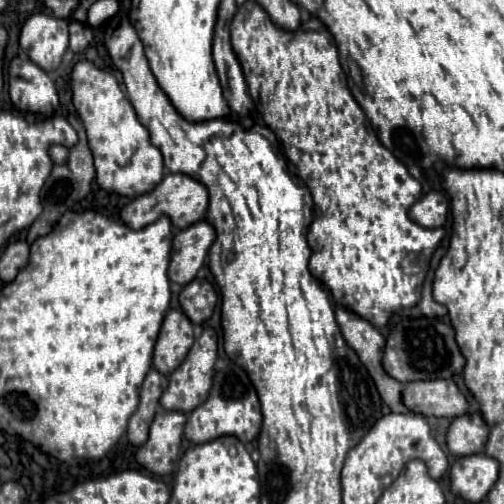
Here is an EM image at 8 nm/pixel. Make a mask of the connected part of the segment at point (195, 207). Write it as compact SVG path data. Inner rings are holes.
M169 174L165 176L149 194L137 196L135 200L131 200L123 210L121 210L121 220L129 226L129 228L143 228L151 222L155 222L159 216L169 216L171 224L179 230L195 224L207 210L207 188L193 180L187 174Z

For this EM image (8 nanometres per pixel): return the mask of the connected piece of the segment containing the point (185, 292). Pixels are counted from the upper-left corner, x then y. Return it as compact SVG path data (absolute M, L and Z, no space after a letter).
M193 280L179 294L181 310L193 324L203 324L213 314L215 302L217 292L207 280Z

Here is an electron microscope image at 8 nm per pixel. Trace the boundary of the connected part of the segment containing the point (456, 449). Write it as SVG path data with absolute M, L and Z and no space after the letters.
M475 412L475 414L457 416L447 428L445 440L453 456L471 456L483 450L487 436L489 436L489 428L485 420Z

